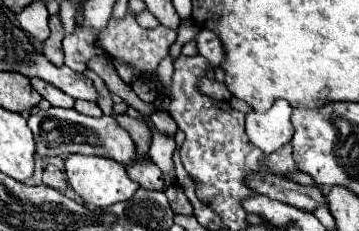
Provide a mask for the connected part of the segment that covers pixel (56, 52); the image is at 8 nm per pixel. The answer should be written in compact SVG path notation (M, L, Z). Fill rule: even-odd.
M49 16L49 28L51 28L51 36L43 42L43 56L55 66L63 66L63 48L61 48L63 28L59 16Z

